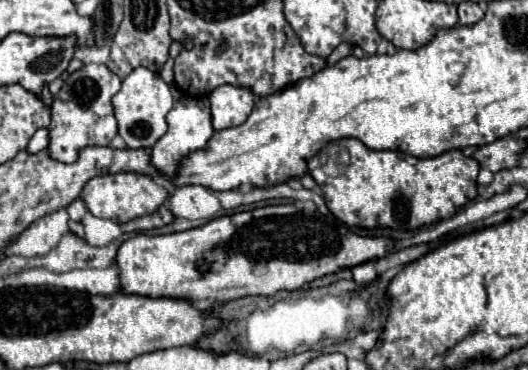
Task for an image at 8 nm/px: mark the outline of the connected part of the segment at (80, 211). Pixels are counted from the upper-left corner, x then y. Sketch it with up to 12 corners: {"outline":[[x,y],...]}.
{"outline":[[75,200],[67,206],[71,220],[79,222],[87,208],[83,200]]}

